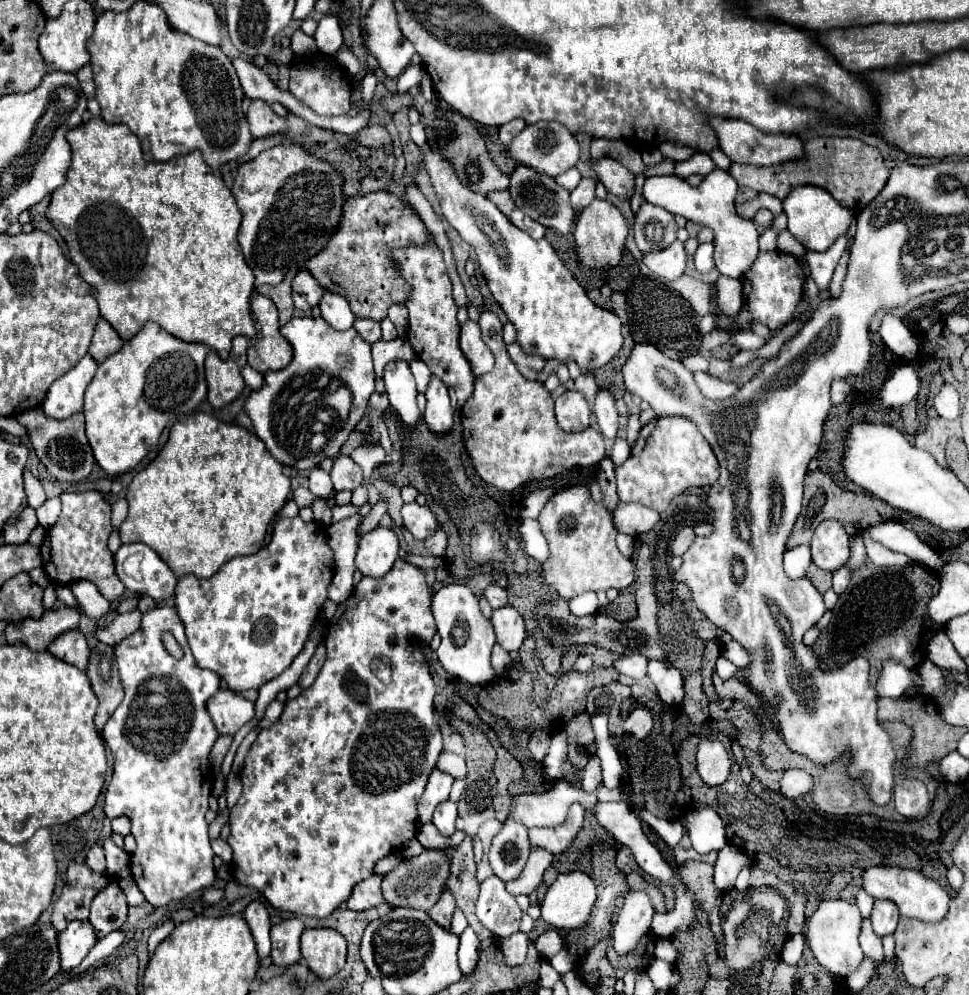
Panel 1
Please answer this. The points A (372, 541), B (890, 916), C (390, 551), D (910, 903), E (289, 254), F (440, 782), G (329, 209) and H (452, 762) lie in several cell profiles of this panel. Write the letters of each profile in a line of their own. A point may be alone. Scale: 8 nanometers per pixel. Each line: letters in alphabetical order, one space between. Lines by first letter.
A C
B
D
E G
F
H

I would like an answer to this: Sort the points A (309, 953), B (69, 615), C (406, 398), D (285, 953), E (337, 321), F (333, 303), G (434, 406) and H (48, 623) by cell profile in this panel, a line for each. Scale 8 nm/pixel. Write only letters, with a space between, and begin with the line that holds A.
A
B H
C
D
E F
G

